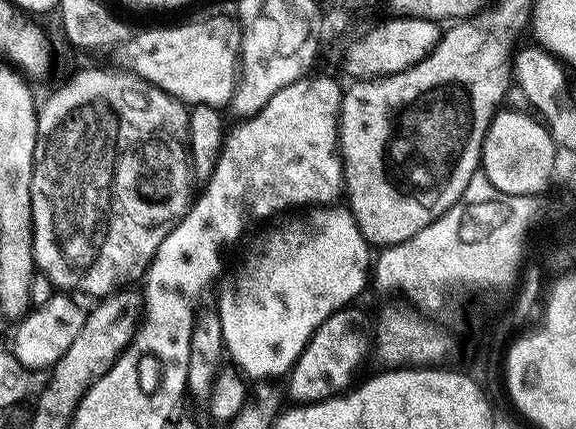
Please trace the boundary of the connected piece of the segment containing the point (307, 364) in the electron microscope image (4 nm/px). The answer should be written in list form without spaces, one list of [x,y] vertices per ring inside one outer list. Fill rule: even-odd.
[[[351,305],[348,307],[342,308],[341,311],[337,311],[336,313],[332,313],[327,320],[324,320],[322,324],[315,330],[314,335],[308,341],[306,347],[303,349],[303,352],[300,353],[298,362],[295,364],[292,371],[290,371],[288,375],[288,380],[290,380],[290,395],[295,404],[305,405],[307,403],[319,403],[320,401],[324,401],[325,399],[331,399],[333,395],[341,395],[343,392],[347,390],[355,382],[354,374],[357,373],[358,370],[362,367],[362,362],[366,359],[366,354],[369,356],[372,351],[372,339],[368,334],[368,327],[366,331],[366,315],[362,311],[357,311],[357,306]]]

